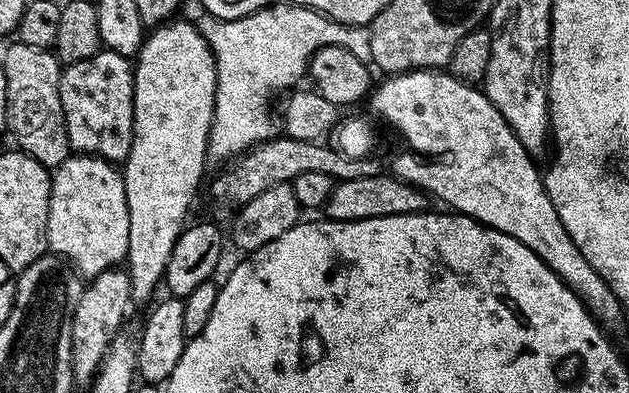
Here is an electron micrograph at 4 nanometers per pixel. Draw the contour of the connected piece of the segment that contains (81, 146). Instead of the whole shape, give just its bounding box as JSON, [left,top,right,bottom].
[60,51,134,163]

